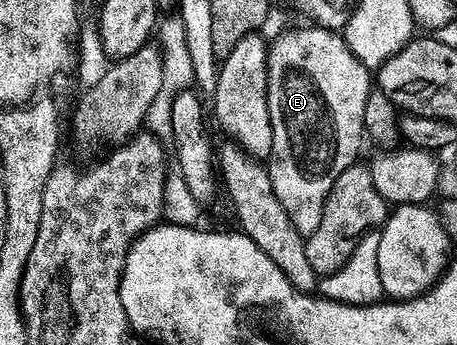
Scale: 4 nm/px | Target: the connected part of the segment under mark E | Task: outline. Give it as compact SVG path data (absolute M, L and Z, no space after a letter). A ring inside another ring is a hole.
M303 28L307 30L287 30L284 34L276 36L267 46L267 111L269 112L269 124L271 125L271 150L265 159L265 171L270 191L275 195L283 211L287 213L287 219L291 227L300 236L312 234L317 228L321 218L323 204L327 199L327 193L333 188L333 180L345 172L345 168L356 165L359 154L359 137L364 137L363 116L367 95L373 90L373 78L369 75L368 67L364 66L351 54L350 49L342 37L334 29Z

